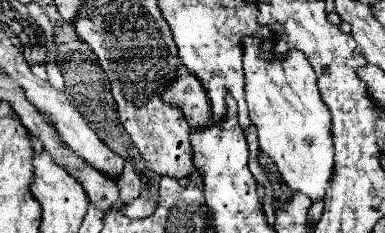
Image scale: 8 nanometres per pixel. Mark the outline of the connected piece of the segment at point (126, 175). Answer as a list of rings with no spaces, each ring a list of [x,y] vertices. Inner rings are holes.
[[[125,160],[125,168],[123,168],[117,184],[119,184],[121,196],[115,202],[115,206],[111,206],[111,210],[117,210],[121,204],[127,204],[127,202],[135,200],[141,194],[141,176],[137,174],[137,170],[135,170],[131,160]]]

